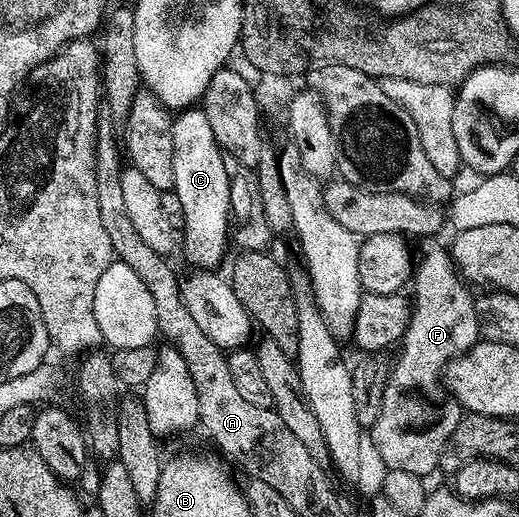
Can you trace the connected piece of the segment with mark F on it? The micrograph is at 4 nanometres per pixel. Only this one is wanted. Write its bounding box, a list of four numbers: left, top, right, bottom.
[368,236,481,477]

